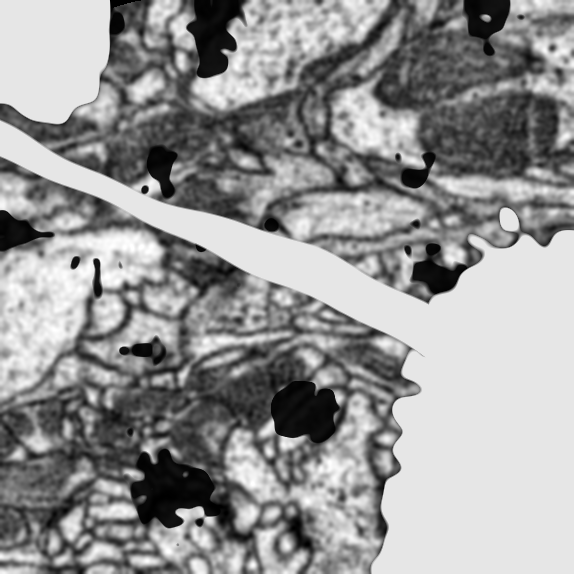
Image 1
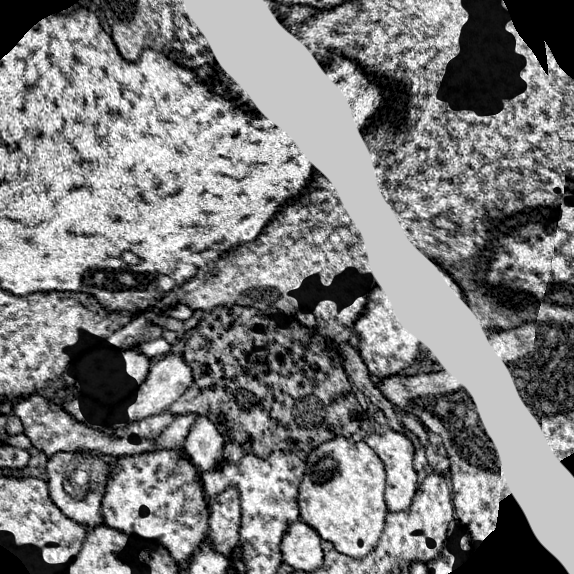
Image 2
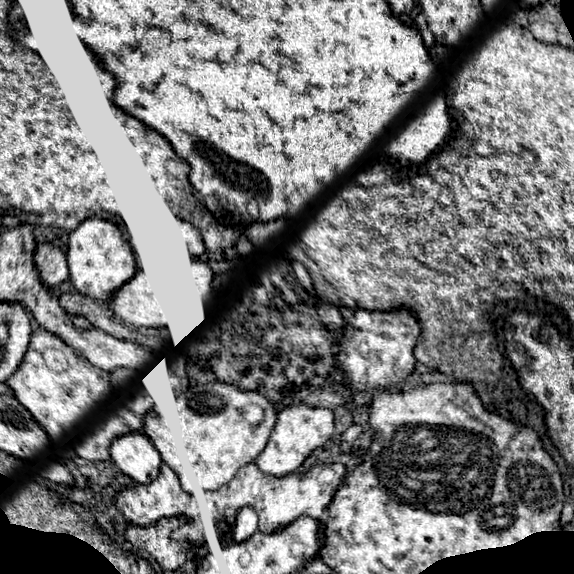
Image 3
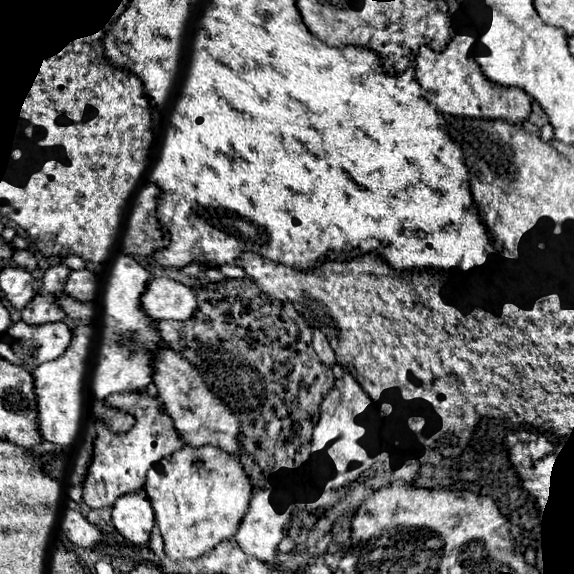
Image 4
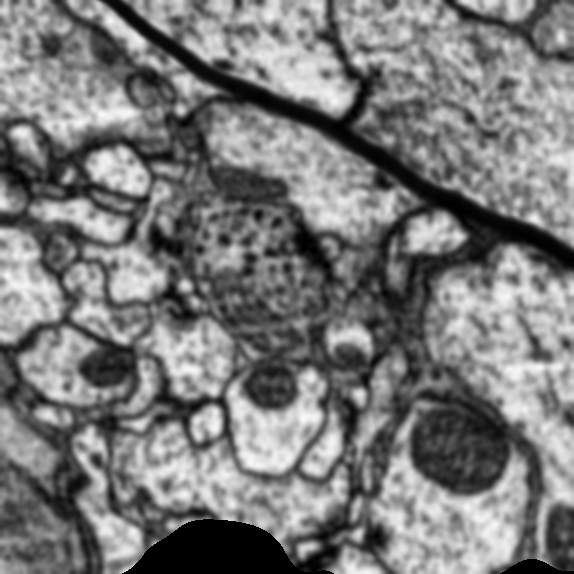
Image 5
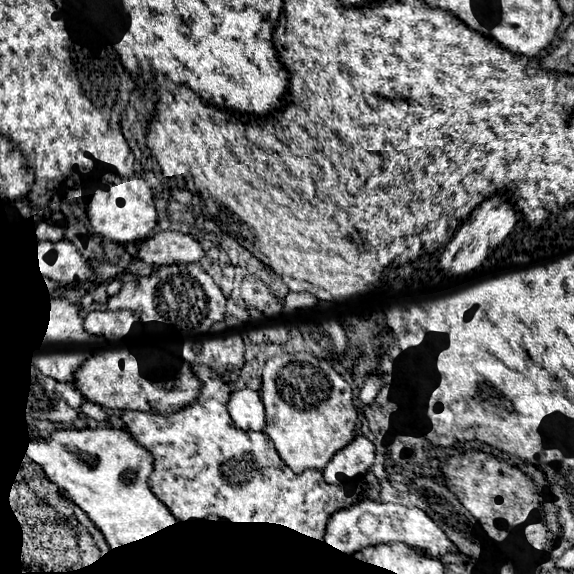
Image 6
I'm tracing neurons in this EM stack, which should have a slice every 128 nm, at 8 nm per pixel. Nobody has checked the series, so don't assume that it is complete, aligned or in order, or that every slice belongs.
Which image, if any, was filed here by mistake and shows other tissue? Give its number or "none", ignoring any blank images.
1

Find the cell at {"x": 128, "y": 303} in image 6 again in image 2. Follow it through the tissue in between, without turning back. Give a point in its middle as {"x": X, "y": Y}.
{"x": 153, "y": 428}

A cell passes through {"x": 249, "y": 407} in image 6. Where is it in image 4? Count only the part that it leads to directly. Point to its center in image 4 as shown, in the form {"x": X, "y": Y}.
{"x": 133, "y": 518}

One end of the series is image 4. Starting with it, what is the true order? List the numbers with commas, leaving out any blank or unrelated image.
4, 3, 2, 5, 6

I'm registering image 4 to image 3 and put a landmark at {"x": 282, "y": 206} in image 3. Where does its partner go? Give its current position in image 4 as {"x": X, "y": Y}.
{"x": 255, "y": 239}

